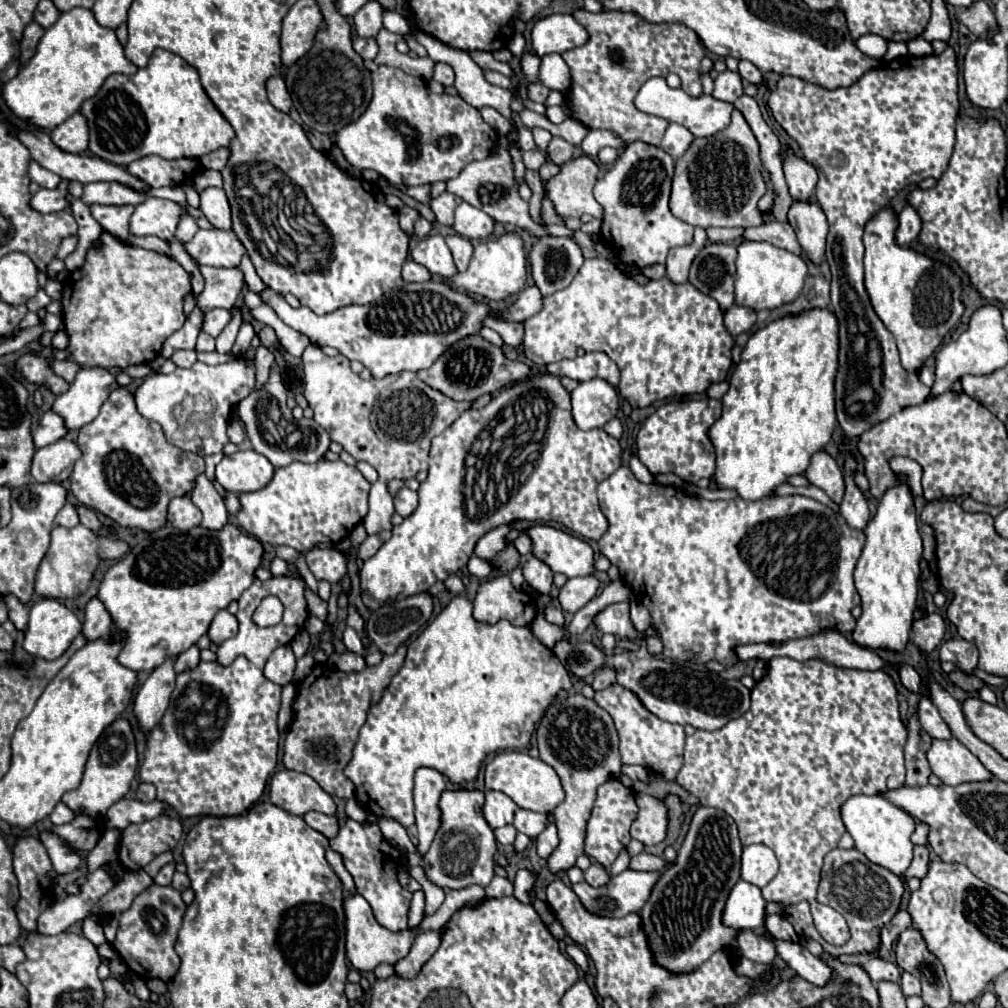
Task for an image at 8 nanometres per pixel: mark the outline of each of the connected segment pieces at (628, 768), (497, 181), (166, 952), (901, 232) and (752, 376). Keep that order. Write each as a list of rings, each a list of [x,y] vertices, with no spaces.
[[[624,765],[622,767],[622,773],[624,775],[628,775],[632,781],[642,781],[642,783],[648,783],[648,773],[646,773],[646,769],[644,767],[640,767],[640,765]]]
[[[506,149],[494,151],[486,159],[472,161],[470,165],[466,165],[458,177],[454,177],[454,179],[448,181],[448,191],[454,193],[454,195],[458,195],[460,199],[464,199],[466,203],[470,203],[472,207],[482,209],[494,221],[528,229],[528,231],[532,231],[538,237],[547,235],[560,237],[571,236],[573,234],[573,231],[568,231],[566,227],[558,227],[558,225],[546,225],[546,227],[542,227],[542,225],[538,225],[538,223],[532,221],[532,217],[528,213],[528,203],[518,193],[518,183],[514,179],[514,171],[512,171],[512,155],[508,155]]]
[[[154,883],[152,887],[136,895],[130,909],[120,915],[120,927],[112,947],[118,951],[128,969],[140,979],[168,981],[172,975],[176,975],[180,967],[180,957],[174,951],[174,943],[182,925],[184,911],[186,903],[174,887],[160,887]]]
[[[906,205],[906,207],[902,209],[902,213],[898,215],[896,245],[900,245],[900,247],[908,247],[908,245],[918,237],[920,227],[922,227],[920,215],[918,215],[910,205]]]
[[[830,309],[806,311],[772,321],[756,331],[742,349],[742,361],[734,367],[730,389],[722,399],[722,415],[708,429],[716,451],[714,483],[720,489],[734,489],[746,501],[758,501],[774,493],[790,475],[802,475],[810,457],[824,449],[836,429],[834,377],[838,371],[838,321]]]

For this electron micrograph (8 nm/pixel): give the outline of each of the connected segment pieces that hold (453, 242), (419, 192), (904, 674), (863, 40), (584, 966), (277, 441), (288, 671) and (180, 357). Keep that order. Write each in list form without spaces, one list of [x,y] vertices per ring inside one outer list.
[[[448,235],[446,243],[448,243],[448,247],[450,247],[452,255],[454,255],[454,263],[456,263],[458,271],[464,271],[468,267],[468,263],[470,263],[472,249],[474,249],[470,239],[460,237],[460,235]]]
[[[430,185],[424,187],[408,187],[408,195],[414,197],[420,203],[428,203],[430,201]]]
[[[902,665],[898,671],[900,671],[900,681],[904,683],[904,687],[908,687],[910,691],[920,691],[922,689],[920,687],[922,679],[920,679],[920,675],[918,675],[916,669],[912,669],[910,665]]]
[[[864,35],[856,41],[856,47],[872,57],[872,59],[882,59],[886,55],[886,49],[888,49],[888,41],[886,39],[880,39],[878,35]]]
[[[567,944],[566,953],[584,972],[588,972],[588,957],[576,944]]]
[[[274,363],[270,377],[268,377],[268,383],[264,383],[264,387],[252,391],[236,407],[238,419],[244,423],[246,437],[250,441],[252,449],[256,453],[262,453],[274,467],[286,467],[294,461],[300,461],[300,463],[320,461],[330,445],[328,433],[314,419],[296,421],[290,415],[290,409],[286,407],[286,395],[276,395],[276,393],[288,393],[288,389],[282,383],[280,367]]]
[[[284,645],[284,647],[278,647],[270,655],[270,659],[264,667],[264,675],[278,685],[288,685],[288,683],[292,683],[294,669],[296,669],[296,657],[292,653],[292,647]]]
[[[176,351],[170,357],[178,367],[190,367],[196,361],[196,351]]]

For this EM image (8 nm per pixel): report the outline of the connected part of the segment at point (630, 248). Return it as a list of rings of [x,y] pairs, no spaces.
[[[634,141],[620,151],[612,169],[596,181],[594,197],[604,209],[600,241],[626,265],[648,267],[664,263],[672,247],[690,245],[694,227],[676,219],[668,207],[674,159],[660,147]]]

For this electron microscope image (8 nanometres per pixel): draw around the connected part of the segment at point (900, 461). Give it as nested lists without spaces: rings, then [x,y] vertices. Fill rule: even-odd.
[[[892,457],[890,459],[890,467],[892,467],[894,473],[906,473],[906,481],[912,487],[914,495],[922,495],[922,485],[920,485],[922,467],[914,459],[908,459],[908,457]]]

